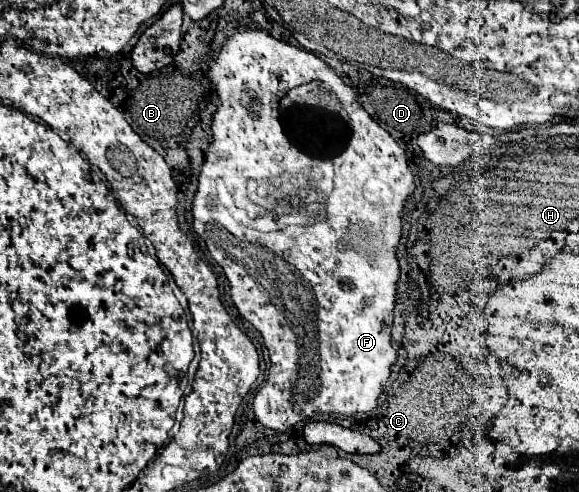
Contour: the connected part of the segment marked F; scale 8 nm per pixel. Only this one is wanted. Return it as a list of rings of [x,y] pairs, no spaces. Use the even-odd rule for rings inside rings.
[[[239,30],[235,32],[215,62],[209,68],[209,80],[217,88],[219,94],[219,110],[213,116],[213,144],[205,156],[199,174],[199,188],[193,200],[193,224],[197,234],[205,240],[215,262],[225,270],[231,284],[231,298],[239,310],[239,314],[249,320],[263,336],[263,342],[269,350],[271,368],[267,384],[255,394],[253,410],[255,418],[277,432],[287,432],[301,420],[309,420],[313,414],[355,414],[355,412],[371,412],[377,408],[377,398],[389,378],[391,366],[397,360],[397,352],[391,346],[391,324],[393,324],[393,308],[399,280],[399,260],[395,256],[399,236],[401,236],[401,210],[405,200],[413,194],[413,174],[407,166],[405,152],[397,146],[397,142],[363,110],[357,102],[353,90],[315,54],[291,46],[287,42],[271,38],[263,30]],[[307,186],[317,186],[319,194],[327,196],[327,220],[317,222],[313,226],[289,224],[289,206],[299,206],[299,200],[307,198],[301,194]]]

